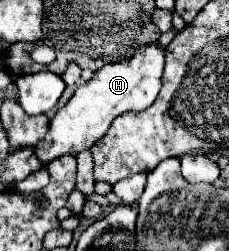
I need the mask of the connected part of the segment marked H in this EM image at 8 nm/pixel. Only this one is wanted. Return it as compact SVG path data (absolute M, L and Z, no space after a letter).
M158 43L142 45L130 59L104 65L94 73L90 81L80 85L76 93L70 97L70 101L58 109L54 119L48 125L48 133L38 145L34 145L36 157L50 165L54 159L72 155L76 157L80 151L92 149L94 143L98 143L106 131L110 129L112 121L122 113L140 113L146 109L160 91L160 77L164 69L164 55L166 47Z

